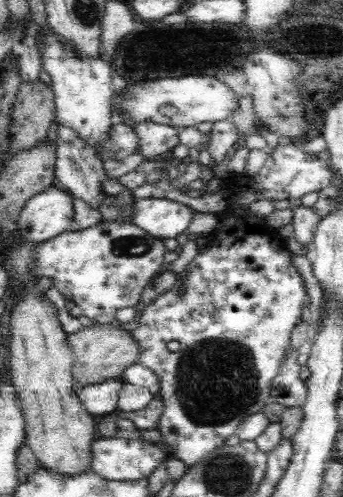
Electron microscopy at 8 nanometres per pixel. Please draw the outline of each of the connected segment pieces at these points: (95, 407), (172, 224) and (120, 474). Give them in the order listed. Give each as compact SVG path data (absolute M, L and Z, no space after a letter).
M111 379L90 384L90 386L76 385L74 388L75 394L90 414L107 415L117 411L119 394L123 384L118 379Z
M142 198L130 203L130 222L158 238L175 238L192 220L193 210L167 198Z
M96 436L91 444L91 470L98 476L115 481L135 481L150 476L151 472L162 462L166 461L166 453L155 443L141 438L126 440L124 438L102 438Z

